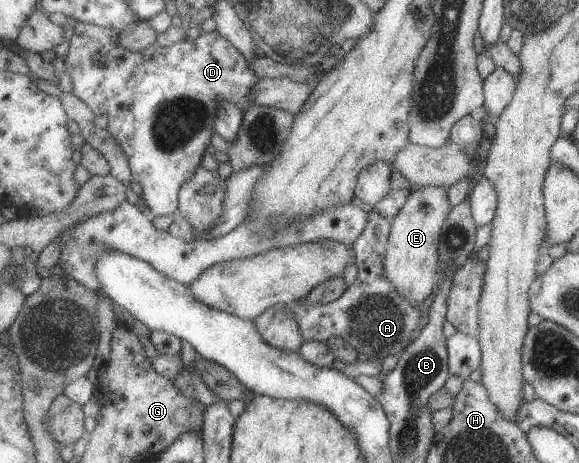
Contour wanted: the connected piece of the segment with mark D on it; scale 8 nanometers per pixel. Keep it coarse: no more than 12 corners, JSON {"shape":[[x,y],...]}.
{"shape":[[74,26],[74,91],[176,215],[261,77],[218,29],[133,52]]}

